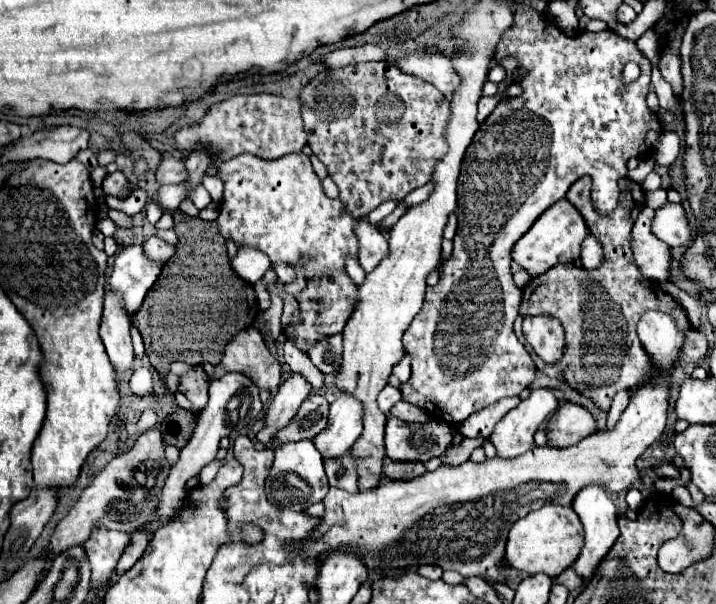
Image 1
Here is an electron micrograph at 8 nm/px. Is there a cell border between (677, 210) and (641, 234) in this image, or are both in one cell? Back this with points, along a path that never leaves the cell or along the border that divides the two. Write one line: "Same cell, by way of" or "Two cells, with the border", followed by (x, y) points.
Two cells, with the border (655, 211), (652, 231), (654, 232), (654, 235), (658, 237), (658, 239), (661, 239), (662, 241), (664, 241), (664, 243), (667, 243), (671, 248)

